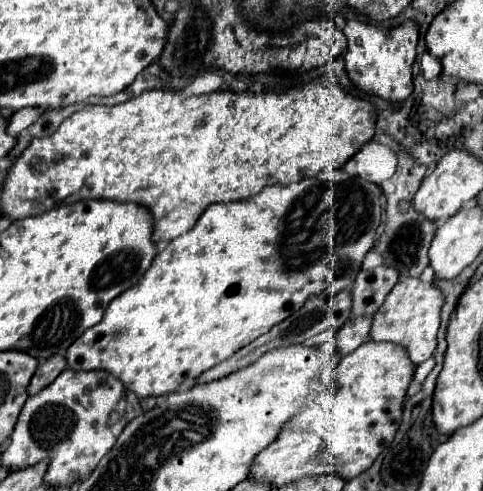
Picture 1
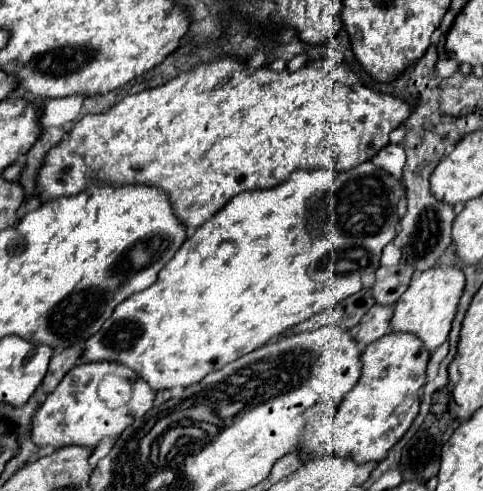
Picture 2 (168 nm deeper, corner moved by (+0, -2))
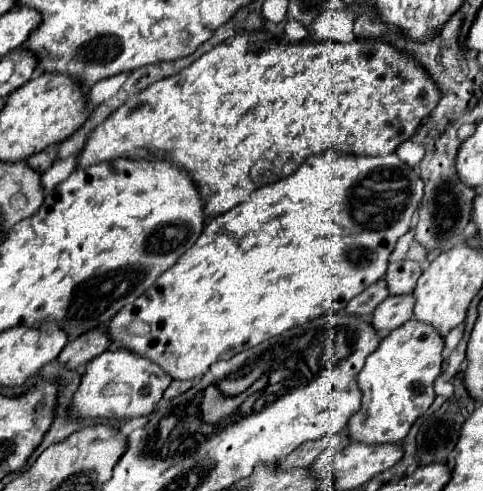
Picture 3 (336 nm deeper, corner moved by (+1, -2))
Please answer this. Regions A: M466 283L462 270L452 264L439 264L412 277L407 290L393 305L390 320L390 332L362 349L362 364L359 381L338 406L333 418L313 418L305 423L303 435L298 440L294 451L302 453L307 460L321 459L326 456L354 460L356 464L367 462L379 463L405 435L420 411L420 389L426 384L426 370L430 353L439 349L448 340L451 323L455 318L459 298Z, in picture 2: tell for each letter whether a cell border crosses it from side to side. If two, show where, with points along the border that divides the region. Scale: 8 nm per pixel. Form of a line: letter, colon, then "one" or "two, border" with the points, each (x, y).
A: two, border (390, 331), (403, 331), (413, 335), (429, 353)

